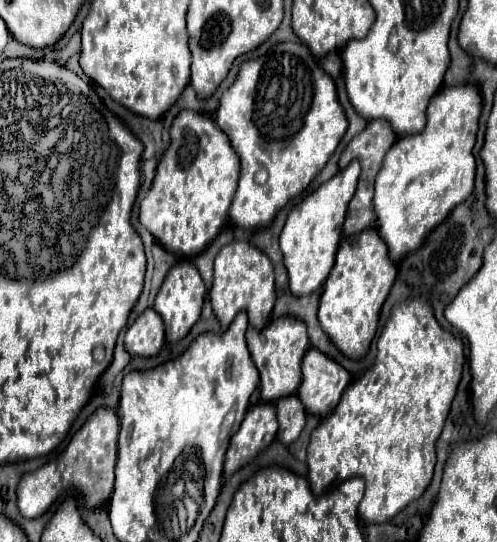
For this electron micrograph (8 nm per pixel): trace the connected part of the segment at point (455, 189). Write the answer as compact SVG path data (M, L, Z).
M455 85L441 89L427 107L427 125L421 133L405 135L395 141L389 153L383 159L383 167L375 179L375 195L373 195L373 209L379 223L379 233L389 247L391 261L401 261L405 253L415 251L427 239L427 235L439 225L455 205L463 203L471 191L475 181L475 157L473 145L477 135L477 121L481 115L481 93L477 85Z

